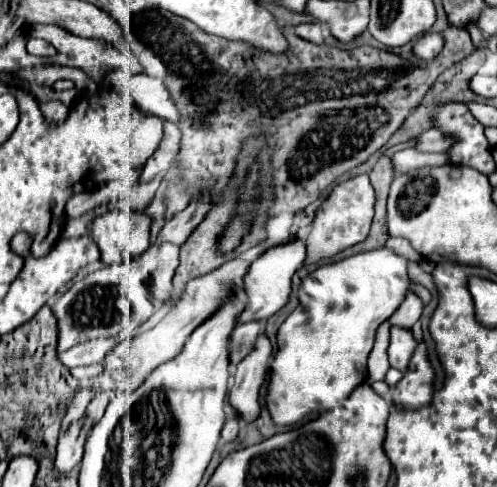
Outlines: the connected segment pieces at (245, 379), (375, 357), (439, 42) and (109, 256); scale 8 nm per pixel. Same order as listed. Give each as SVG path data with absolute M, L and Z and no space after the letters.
M261 335L261 339L257 339L253 351L237 365L235 385L229 389L227 401L241 415L243 421L253 421L259 413L257 397L259 397L259 389L267 377L271 353L273 353L273 347L271 347L267 335Z
M381 323L377 329L375 347L369 355L369 381L383 381L389 369L387 361L387 345L389 345L389 323Z
M425 33L419 41L413 43L413 55L421 61L431 61L443 47L443 35Z
M109 211L91 223L91 237L101 249L101 261L105 265L123 263L127 259L135 259L141 255L141 251L145 251L145 247L149 247L149 227L151 219L145 213L127 215L123 211Z

